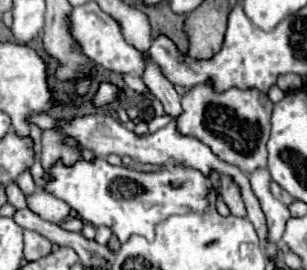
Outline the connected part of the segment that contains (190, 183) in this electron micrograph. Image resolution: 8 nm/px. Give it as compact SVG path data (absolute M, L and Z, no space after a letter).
M96 159L78 161L72 167L58 163L52 169L52 177L54 179L48 181L46 191L66 201L86 223L110 227L120 243L126 243L130 235L144 235L148 241L152 241L156 225L166 217L192 211L204 213L210 207L210 185L198 169L190 169L190 177L172 173L170 169L160 169L158 173L140 173L128 167L114 167L106 159Z

